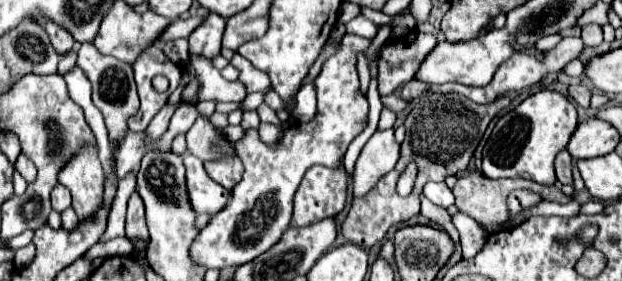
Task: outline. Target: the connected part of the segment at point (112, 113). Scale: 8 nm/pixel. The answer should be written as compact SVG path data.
M83 43L79 47L77 67L83 69L83 73L87 75L87 79L93 85L93 103L105 117L105 125L107 125L109 141L111 141L111 149L113 149L113 143L119 141L127 133L125 121L131 115L135 115L139 109L139 97L137 97L137 89L135 89L135 81L133 81L133 69L129 63L123 63L111 55L101 55L93 43Z

